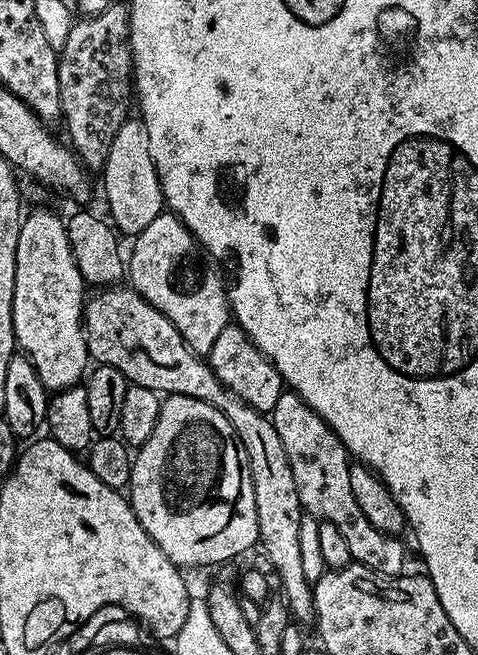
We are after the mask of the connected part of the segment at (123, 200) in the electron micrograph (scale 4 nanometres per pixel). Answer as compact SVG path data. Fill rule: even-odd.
M139 119L125 120L118 130L102 169L103 176L104 196L108 199L107 215L117 233L124 235L125 232L128 238L134 238L146 230L146 226L150 226L150 222L154 222L160 212L165 211L160 179L152 161L152 153L148 150L148 135Z

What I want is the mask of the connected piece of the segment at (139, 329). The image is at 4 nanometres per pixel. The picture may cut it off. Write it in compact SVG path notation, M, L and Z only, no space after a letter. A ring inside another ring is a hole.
M108 286L96 297L87 301L84 309L84 331L88 342L89 357L96 364L109 364L114 366L125 378L138 386L146 386L150 390L161 394L173 396L182 394L190 398L198 398L210 406L214 406L234 426L236 436L240 440L240 447L248 456L248 469L254 486L254 506L258 514L258 530L260 531L259 543L264 544L264 552L268 555L270 563L276 567L280 575L279 591L288 603L288 611L293 617L300 620L311 621L316 614L314 598L312 597L313 585L308 583L302 572L301 551L299 549L299 524L302 517L298 490L294 486L294 470L290 470L290 458L286 458L286 450L282 446L282 438L278 438L278 430L274 430L271 419L265 413L254 410L238 394L234 394L214 374L208 365L207 359L201 358L188 347L188 343L178 334L174 322L166 318L150 302L146 302L130 286Z

